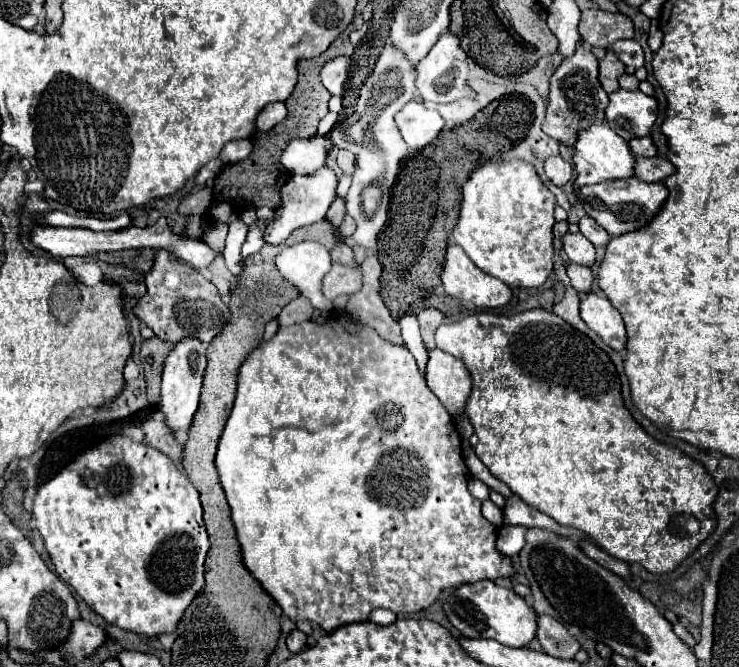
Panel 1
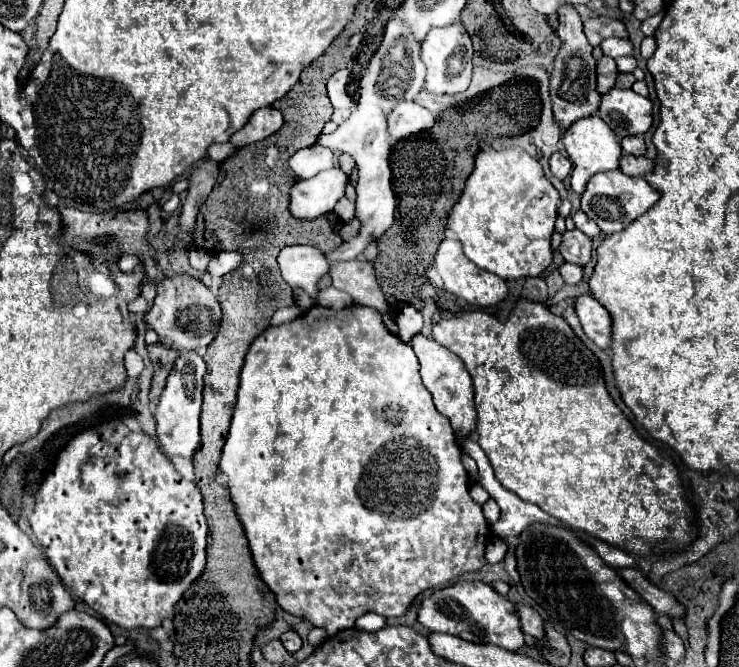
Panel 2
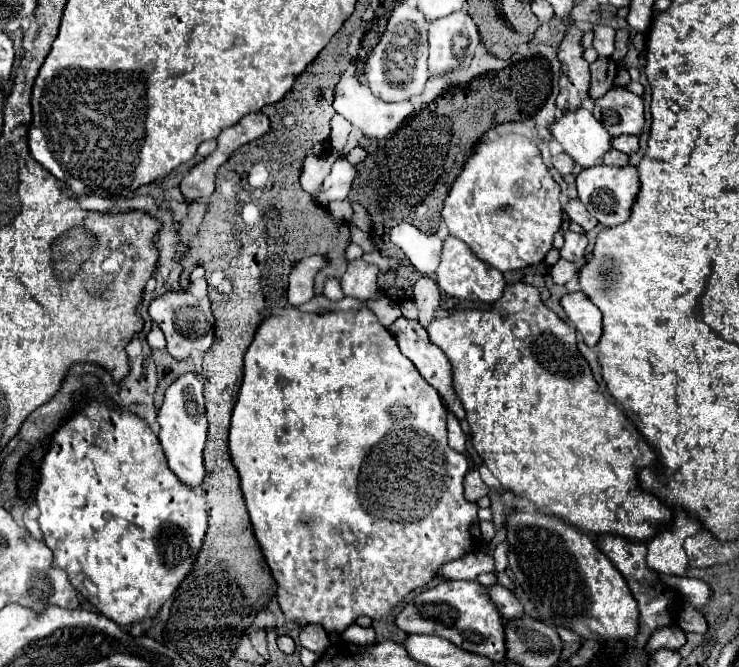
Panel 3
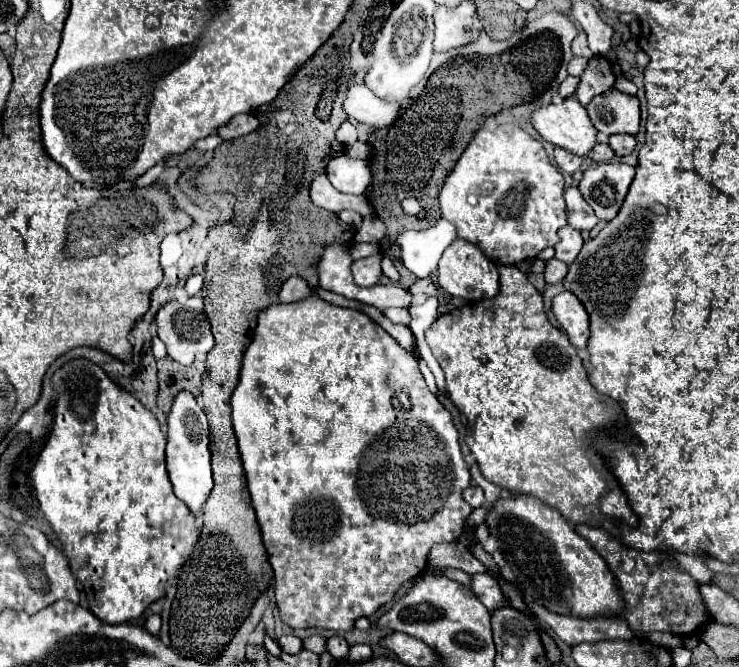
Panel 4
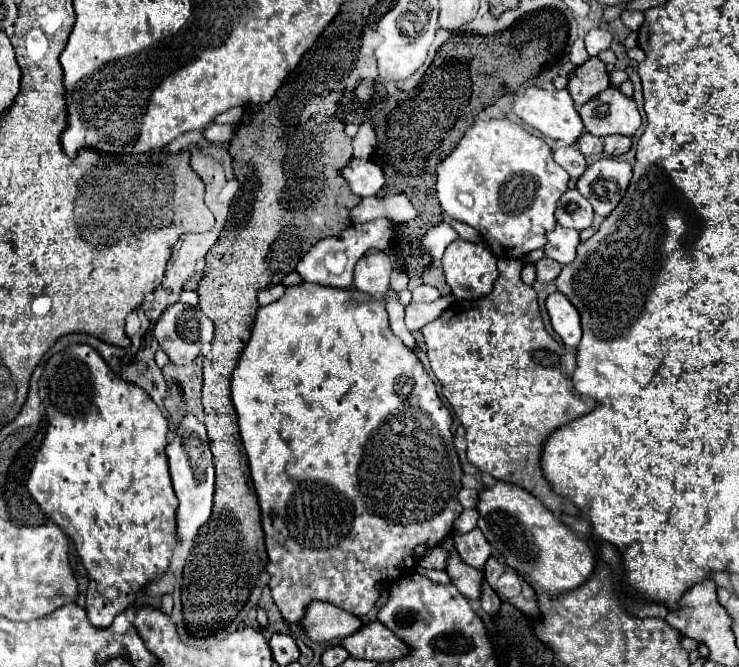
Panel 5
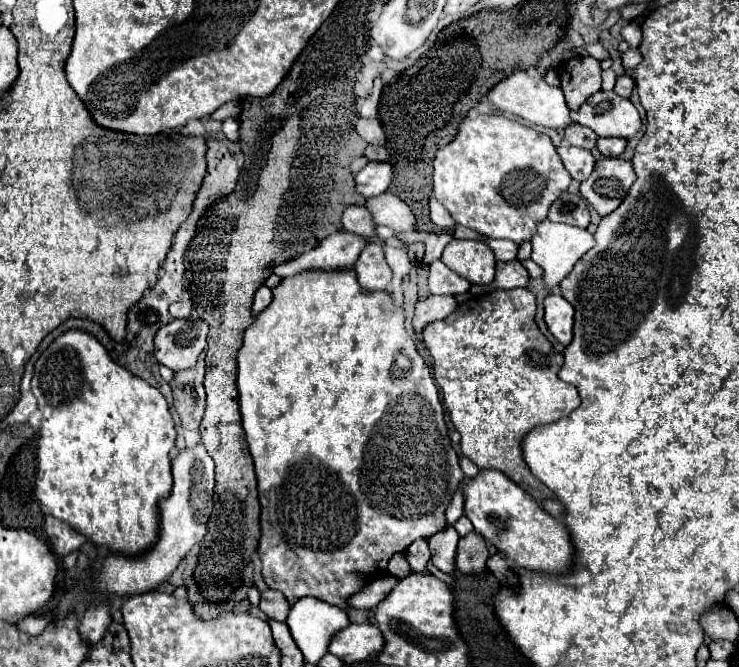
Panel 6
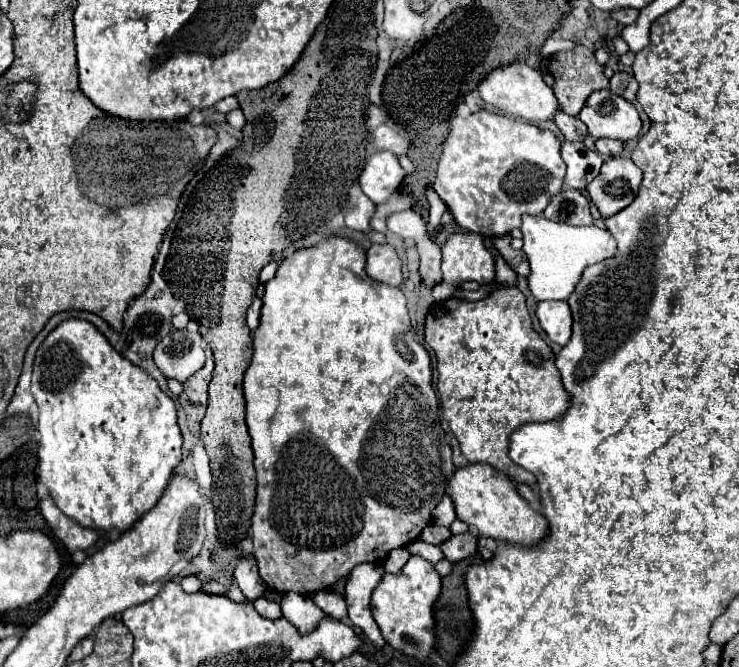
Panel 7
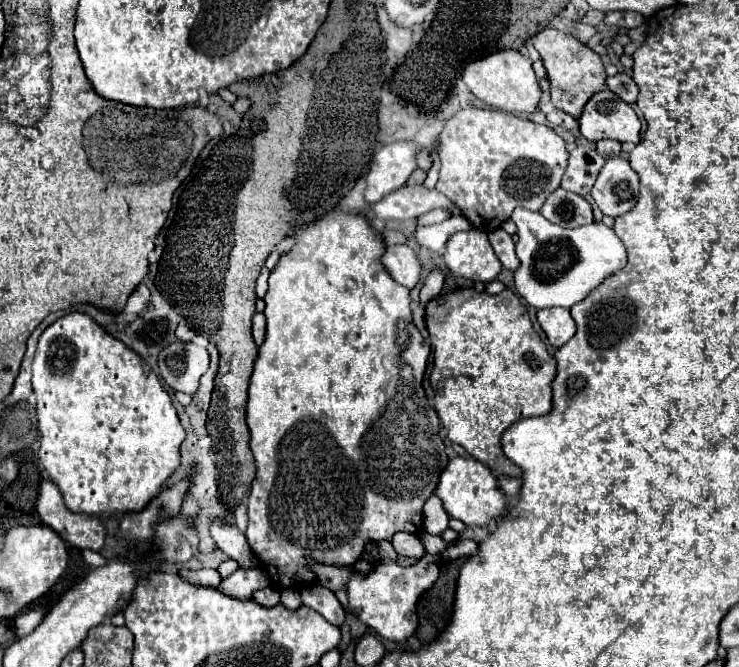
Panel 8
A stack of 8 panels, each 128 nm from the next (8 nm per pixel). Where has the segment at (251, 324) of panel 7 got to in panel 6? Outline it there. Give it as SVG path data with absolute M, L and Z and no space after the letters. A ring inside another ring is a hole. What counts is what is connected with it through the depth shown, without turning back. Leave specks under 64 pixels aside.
M260 286L260 288L256 290L256 296L254 296L252 314L256 316L262 308L266 308L266 306L270 304L270 300L272 300L272 290L270 290L270 288L266 288L266 286Z

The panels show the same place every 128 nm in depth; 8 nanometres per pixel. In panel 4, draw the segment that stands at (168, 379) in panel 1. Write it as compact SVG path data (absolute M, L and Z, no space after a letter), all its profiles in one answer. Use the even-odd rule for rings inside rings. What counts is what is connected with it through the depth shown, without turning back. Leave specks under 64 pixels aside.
M180 392L168 414L166 464L168 464L168 474L170 474L170 482L174 486L176 498L180 498L194 516L202 514L202 508L214 486L208 438L210 438L210 430L208 430L208 420L206 420L204 410L196 404L196 398L192 394Z

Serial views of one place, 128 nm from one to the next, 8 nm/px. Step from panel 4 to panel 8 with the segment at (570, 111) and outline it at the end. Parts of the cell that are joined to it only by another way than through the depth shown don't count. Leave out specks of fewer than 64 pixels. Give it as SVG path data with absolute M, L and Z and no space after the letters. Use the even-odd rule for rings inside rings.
M504 48L504 50L494 50L482 58L476 58L468 62L462 70L462 82L470 88L470 92L486 102L492 108L506 110L506 112L534 112L540 100L540 86L538 78L532 70L530 58L520 54L518 50Z

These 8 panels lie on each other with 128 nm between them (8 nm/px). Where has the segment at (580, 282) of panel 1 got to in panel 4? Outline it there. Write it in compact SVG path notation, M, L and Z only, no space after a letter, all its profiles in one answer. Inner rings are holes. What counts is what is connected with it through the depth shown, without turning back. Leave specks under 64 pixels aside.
M552 258L552 260L548 260L548 262L546 262L544 278L546 278L546 282L548 282L548 284L558 284L558 282L562 282L562 280L564 280L566 272L568 272L568 266L566 266L564 262L560 262L560 260Z

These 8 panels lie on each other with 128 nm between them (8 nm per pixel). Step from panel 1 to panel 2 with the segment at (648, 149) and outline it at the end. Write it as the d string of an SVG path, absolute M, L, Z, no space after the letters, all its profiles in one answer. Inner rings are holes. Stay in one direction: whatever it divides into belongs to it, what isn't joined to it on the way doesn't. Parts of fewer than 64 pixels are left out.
M626 136L620 140L620 146L626 154L634 154L634 156L642 156L646 152L642 136Z

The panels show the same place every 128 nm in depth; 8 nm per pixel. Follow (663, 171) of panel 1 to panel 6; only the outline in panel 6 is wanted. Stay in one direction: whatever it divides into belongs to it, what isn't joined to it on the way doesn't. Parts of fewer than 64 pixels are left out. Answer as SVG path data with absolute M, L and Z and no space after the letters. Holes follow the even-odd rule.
M572 122L570 126L564 128L564 138L574 144L574 146L580 146L580 148L586 148L586 150L592 150L596 146L596 134L586 128L586 126L580 126L576 122Z

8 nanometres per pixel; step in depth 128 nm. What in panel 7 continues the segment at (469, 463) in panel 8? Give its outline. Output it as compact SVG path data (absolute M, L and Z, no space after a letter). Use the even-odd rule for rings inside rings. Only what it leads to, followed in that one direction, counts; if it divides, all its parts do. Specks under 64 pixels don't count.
M468 464L456 468L448 482L448 496L454 502L458 520L476 528L482 536L522 546L536 544L546 536L548 522L544 520L544 516L532 510L528 502L516 492L514 482L490 464Z

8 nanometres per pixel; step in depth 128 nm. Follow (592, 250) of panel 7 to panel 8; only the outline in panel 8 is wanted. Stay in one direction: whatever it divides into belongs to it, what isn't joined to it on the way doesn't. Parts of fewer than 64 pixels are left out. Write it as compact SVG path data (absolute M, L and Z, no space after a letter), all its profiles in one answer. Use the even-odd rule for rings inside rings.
M516 208L512 222L518 226L516 256L520 260L514 272L516 294L536 310L542 308L572 308L582 302L608 276L614 276L628 264L626 248L612 228L602 222L592 222L580 228L560 228L550 224L540 212Z

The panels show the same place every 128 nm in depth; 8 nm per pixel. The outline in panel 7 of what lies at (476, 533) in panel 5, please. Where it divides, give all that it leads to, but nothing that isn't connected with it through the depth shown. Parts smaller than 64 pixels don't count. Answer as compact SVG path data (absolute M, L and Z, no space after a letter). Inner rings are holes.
M460 534L460 536L452 536L448 538L446 542L440 544L440 550L444 552L444 556L450 560L450 562L460 562L462 558L468 558L470 554L476 552L476 546L478 546L478 540L474 534Z

